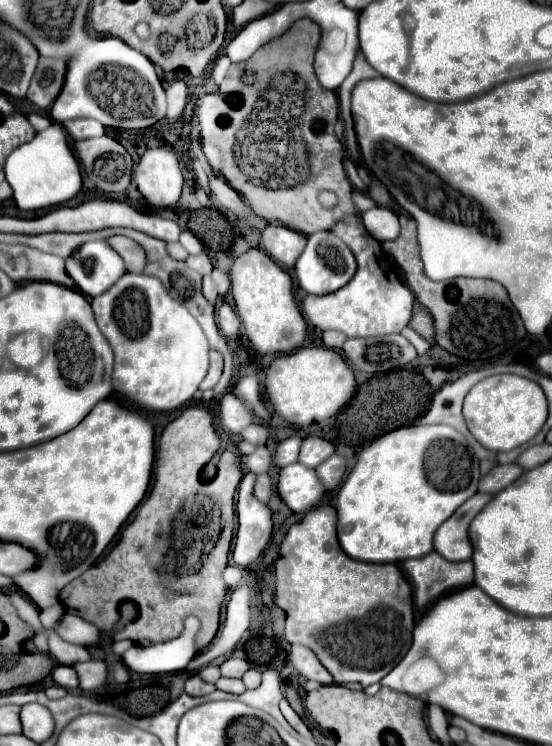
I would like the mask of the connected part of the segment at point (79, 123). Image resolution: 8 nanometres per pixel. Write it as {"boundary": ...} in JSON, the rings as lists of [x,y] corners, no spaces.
{"boundary":[[[88,118],[68,120],[68,122],[64,122],[64,128],[72,140],[88,140],[88,138],[104,136],[104,126],[96,120],[88,120]]]}

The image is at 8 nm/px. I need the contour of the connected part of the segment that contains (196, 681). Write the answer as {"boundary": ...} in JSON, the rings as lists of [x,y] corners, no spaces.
{"boundary":[[[194,674],[194,676],[190,676],[190,678],[186,680],[186,692],[188,692],[190,696],[204,696],[204,694],[210,694],[210,692],[214,692],[214,690],[216,690],[216,686],[204,682],[198,674]]]}

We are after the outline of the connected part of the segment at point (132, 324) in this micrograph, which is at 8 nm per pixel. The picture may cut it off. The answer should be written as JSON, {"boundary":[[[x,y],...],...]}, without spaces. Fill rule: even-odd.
{"boundary":[[[126,272],[108,292],[92,300],[96,322],[114,350],[114,390],[136,402],[138,406],[154,412],[172,412],[188,402],[198,390],[200,382],[208,374],[208,338],[202,332],[198,320],[180,302],[168,296],[168,290],[154,276]]]}

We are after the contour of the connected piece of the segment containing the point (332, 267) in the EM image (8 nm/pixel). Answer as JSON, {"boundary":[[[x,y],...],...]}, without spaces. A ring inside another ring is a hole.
{"boundary":[[[316,232],[308,236],[308,246],[300,254],[296,266],[294,266],[294,276],[298,280],[298,286],[308,292],[308,294],[328,294],[338,288],[342,288],[356,272],[356,262],[348,246],[332,236],[330,232]]]}

